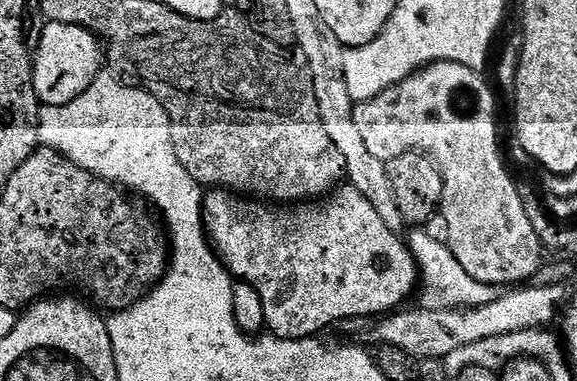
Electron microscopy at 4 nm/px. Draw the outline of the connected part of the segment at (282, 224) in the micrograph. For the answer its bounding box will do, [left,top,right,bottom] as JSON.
[203,184,419,338]

